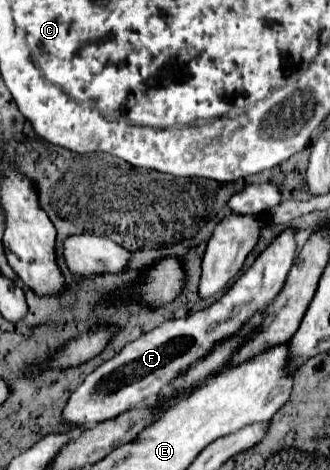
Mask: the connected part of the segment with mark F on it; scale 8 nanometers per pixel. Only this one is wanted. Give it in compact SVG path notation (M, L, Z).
M292 227L282 231L256 257L250 269L246 269L236 279L236 283L208 309L202 309L184 319L164 321L150 333L126 345L118 355L98 365L98 369L84 379L84 383L70 395L68 403L64 405L62 409L64 425L72 427L72 425L102 423L122 415L128 409L140 409L140 405L152 403L160 393L166 393L172 381L176 381L176 377L180 377L180 373L184 373L188 365L208 355L218 341L238 333L248 319L262 313L264 307L268 307L274 301L296 259L298 243L294 235L296 229Z

